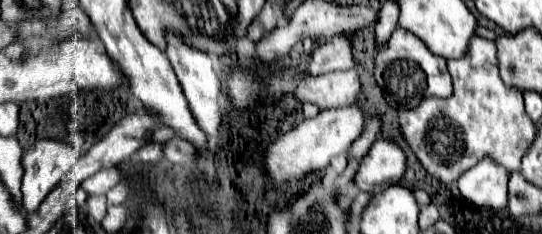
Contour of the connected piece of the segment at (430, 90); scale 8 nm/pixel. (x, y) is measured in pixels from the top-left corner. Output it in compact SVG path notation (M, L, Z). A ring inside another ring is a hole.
M398 27L388 45L376 55L376 81L384 91L384 99L394 109L414 109L424 99L430 97L450 97L452 95L452 79L446 69L446 59L434 55L422 39L418 39L414 33Z

